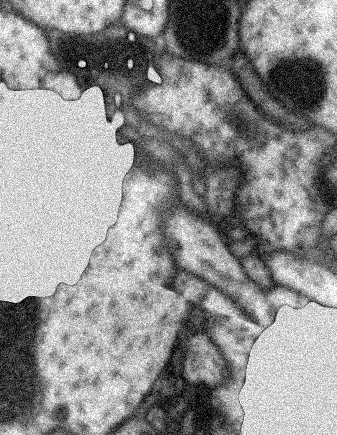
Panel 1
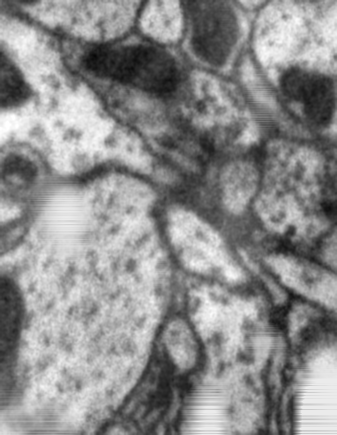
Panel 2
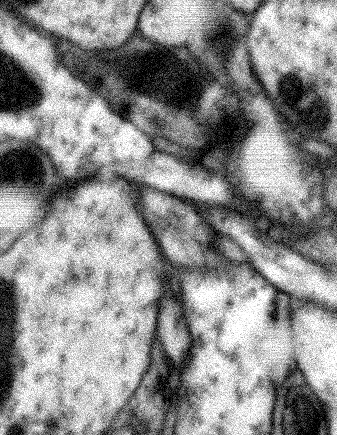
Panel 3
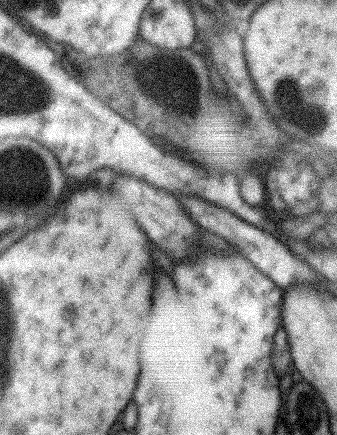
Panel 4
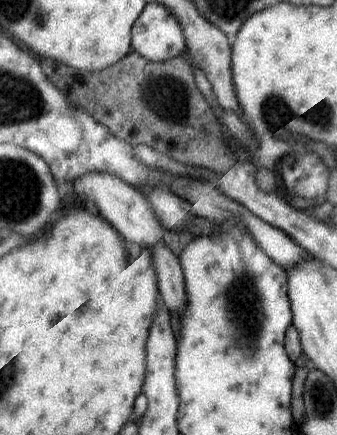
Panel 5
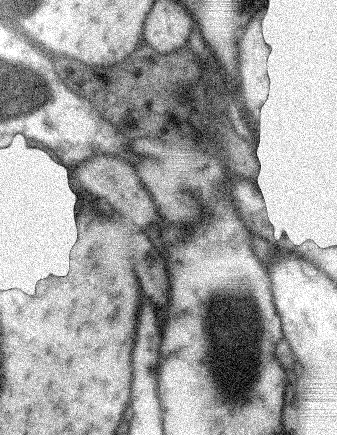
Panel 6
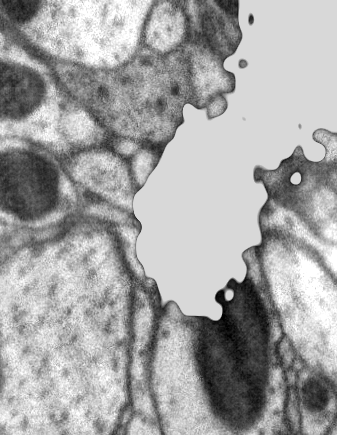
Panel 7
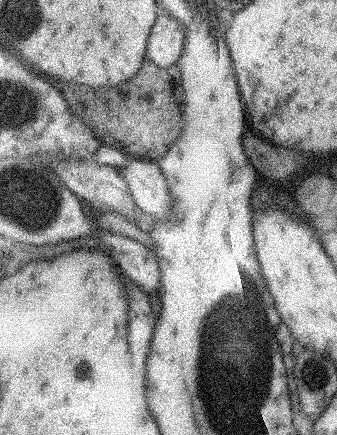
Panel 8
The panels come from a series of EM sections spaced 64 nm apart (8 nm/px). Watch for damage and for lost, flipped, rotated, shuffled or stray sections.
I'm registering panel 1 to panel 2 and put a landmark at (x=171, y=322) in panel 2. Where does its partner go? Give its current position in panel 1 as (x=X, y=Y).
(x=185, y=328)

